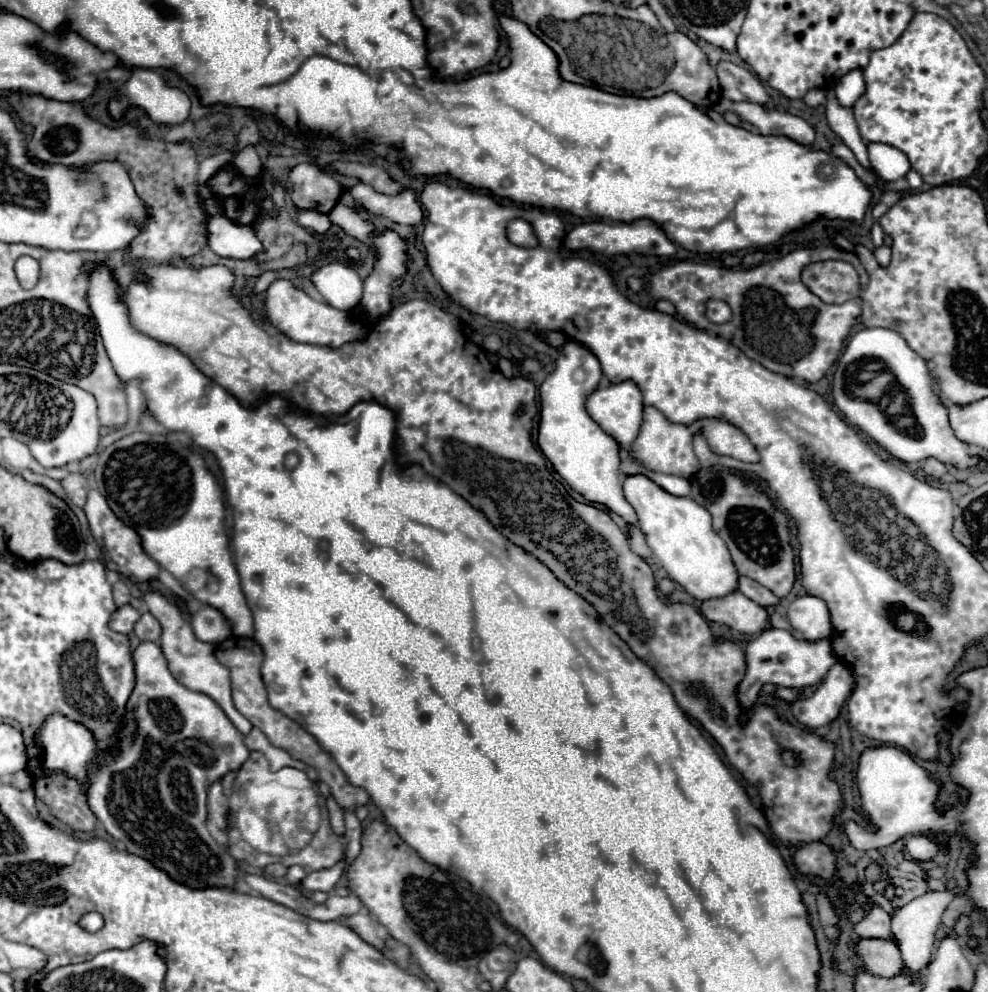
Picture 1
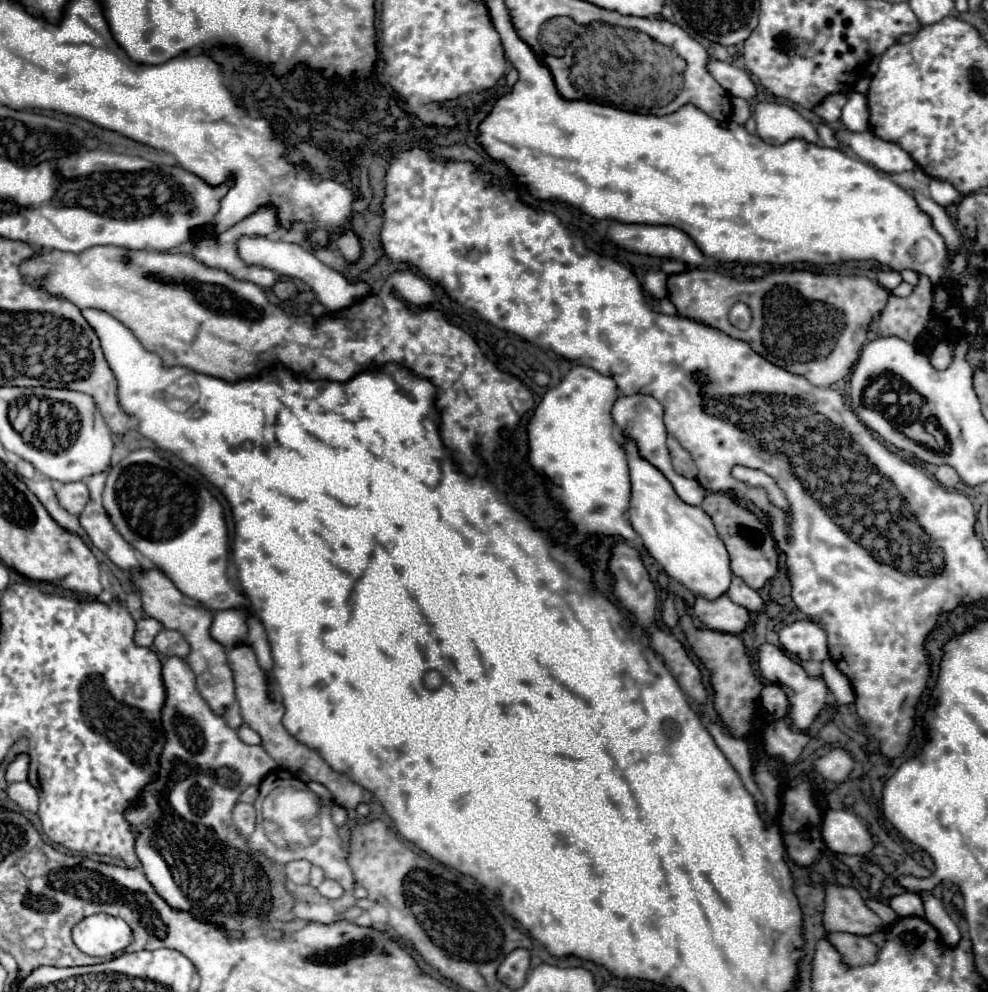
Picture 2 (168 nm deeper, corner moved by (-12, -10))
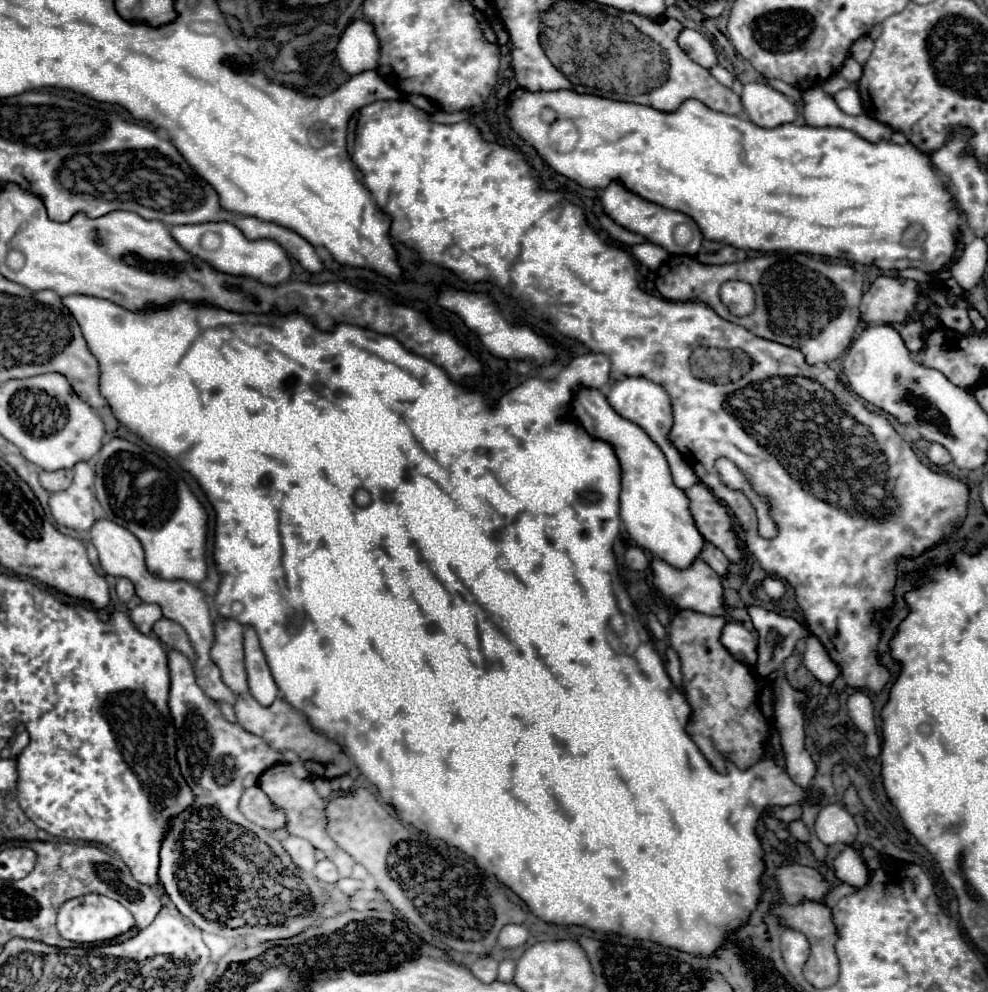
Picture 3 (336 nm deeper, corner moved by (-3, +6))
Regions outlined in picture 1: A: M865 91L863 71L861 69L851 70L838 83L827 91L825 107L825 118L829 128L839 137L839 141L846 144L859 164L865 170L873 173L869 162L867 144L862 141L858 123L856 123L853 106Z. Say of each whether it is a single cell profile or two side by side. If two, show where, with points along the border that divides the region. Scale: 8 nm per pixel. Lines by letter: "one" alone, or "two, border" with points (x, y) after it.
A: two, border (832, 88), (836, 101), (840, 105), (852, 107)

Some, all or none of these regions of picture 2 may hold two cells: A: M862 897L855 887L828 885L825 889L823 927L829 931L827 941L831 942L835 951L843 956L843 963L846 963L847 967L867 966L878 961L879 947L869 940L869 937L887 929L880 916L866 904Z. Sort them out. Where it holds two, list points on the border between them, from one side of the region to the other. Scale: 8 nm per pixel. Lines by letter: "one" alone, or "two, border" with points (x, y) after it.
A: two, border (829, 932), (844, 931), (868, 937)

